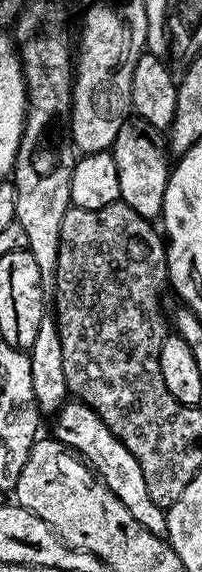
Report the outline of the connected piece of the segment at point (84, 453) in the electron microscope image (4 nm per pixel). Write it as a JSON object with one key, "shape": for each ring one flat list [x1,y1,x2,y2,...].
{"shape":[[66,401,52,423,52,438,65,444,70,451,85,460,105,487,111,489,111,493,115,493,115,497,119,497,123,505,127,505,127,513,131,513,131,517,135,517,135,521,139,521,143,529,160,536,166,534,166,508,151,501,151,493,147,493,147,481,143,477,143,469,139,469,139,461,135,461,131,449,127,449,127,445,123,445,113,436,111,429,107,429,104,421,86,403]]}

